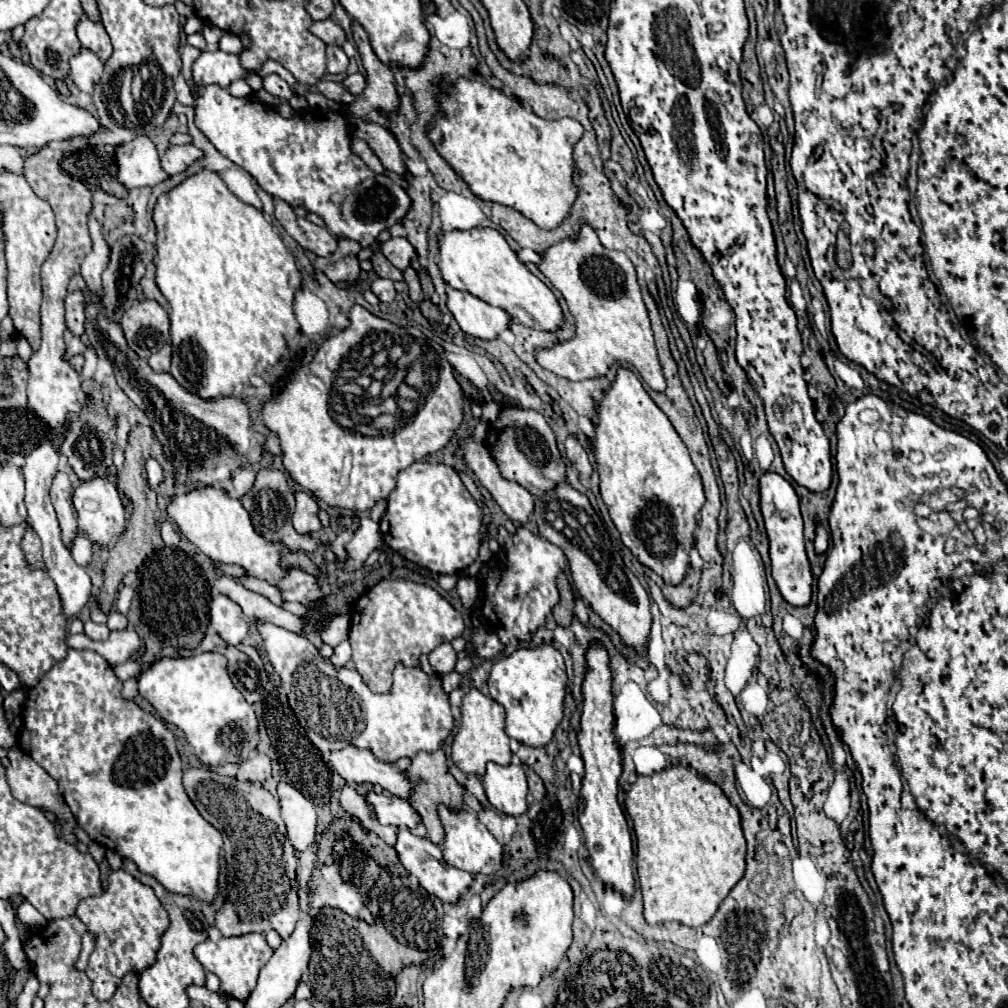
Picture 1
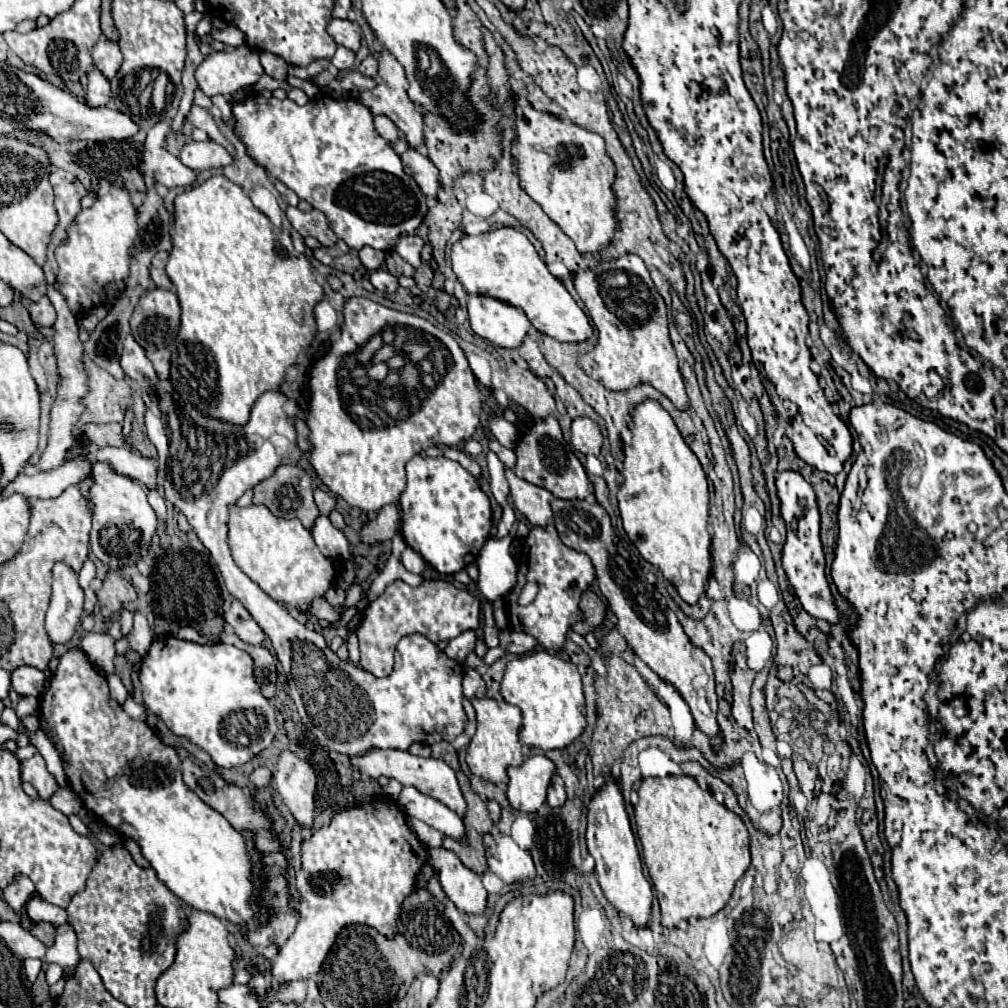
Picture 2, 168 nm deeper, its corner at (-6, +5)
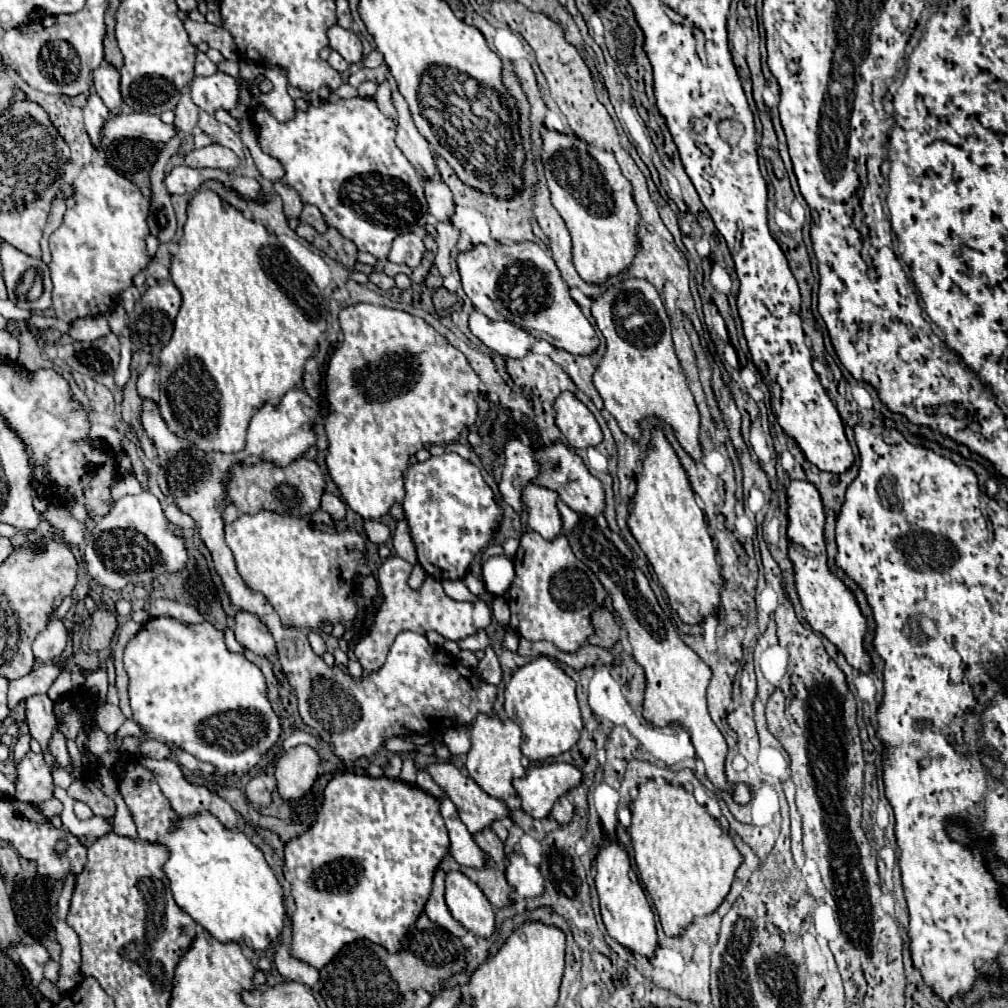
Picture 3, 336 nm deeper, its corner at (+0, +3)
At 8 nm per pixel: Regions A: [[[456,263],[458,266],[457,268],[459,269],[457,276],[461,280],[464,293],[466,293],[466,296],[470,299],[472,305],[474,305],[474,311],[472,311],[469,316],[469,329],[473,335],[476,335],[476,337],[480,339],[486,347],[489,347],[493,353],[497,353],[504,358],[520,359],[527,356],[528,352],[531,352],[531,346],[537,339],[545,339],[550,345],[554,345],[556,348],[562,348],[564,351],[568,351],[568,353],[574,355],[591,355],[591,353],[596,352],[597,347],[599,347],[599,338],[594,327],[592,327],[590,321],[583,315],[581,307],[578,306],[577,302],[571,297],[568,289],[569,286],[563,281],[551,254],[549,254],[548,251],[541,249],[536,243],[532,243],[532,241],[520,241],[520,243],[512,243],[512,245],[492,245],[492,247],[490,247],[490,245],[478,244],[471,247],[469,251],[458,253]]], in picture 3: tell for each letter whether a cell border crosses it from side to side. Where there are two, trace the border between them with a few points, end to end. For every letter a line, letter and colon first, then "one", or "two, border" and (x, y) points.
A: two, border (474, 308), (490, 318), (508, 320), (537, 338)

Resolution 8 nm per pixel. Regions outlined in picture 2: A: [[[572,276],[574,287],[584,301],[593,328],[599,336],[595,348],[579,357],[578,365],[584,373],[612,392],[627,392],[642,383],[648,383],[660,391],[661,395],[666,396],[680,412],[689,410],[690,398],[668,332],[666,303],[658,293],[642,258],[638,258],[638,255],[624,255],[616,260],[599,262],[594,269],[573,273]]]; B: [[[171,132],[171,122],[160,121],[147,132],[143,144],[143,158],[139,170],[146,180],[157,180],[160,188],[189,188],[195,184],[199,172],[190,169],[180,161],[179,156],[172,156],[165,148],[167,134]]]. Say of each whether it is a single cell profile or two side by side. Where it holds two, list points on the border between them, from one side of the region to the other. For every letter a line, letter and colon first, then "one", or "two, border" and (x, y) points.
A: one
B: one

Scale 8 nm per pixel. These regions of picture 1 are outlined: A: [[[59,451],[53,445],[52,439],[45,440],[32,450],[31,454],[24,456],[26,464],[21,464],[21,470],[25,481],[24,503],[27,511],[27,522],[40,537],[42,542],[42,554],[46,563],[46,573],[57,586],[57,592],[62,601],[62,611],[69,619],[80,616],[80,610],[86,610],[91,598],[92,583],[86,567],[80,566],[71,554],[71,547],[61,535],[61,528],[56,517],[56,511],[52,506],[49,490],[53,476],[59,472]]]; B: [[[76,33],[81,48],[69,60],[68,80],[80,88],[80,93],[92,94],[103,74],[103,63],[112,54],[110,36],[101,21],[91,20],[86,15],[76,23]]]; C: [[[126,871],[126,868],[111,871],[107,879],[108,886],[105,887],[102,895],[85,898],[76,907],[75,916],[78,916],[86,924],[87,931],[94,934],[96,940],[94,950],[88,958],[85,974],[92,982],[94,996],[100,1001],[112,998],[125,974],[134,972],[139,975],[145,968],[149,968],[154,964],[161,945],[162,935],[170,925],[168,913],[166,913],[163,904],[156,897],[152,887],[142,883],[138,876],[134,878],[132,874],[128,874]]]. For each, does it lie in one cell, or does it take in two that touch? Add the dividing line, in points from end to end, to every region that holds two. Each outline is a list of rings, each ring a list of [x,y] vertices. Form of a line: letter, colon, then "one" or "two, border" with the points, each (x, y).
A: one
B: two, border (81, 47), (89, 48), (103, 62)
C: one

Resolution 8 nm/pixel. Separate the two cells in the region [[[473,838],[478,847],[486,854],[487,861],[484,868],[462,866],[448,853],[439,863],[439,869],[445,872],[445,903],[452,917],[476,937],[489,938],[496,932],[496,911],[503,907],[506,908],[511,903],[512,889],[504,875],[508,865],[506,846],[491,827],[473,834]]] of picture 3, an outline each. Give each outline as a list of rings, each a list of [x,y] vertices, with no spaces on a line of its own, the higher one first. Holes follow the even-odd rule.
[[[491,827],[473,834],[474,842],[486,854],[484,868],[465,867],[457,863],[450,853],[442,858],[439,869],[442,871],[460,871],[480,887],[484,896],[495,910],[509,906],[512,889],[506,881],[504,872],[508,865],[505,842],[501,841]]]
[[[460,871],[445,872],[445,903],[452,917],[469,932],[489,938],[496,932],[496,910],[480,887]]]

